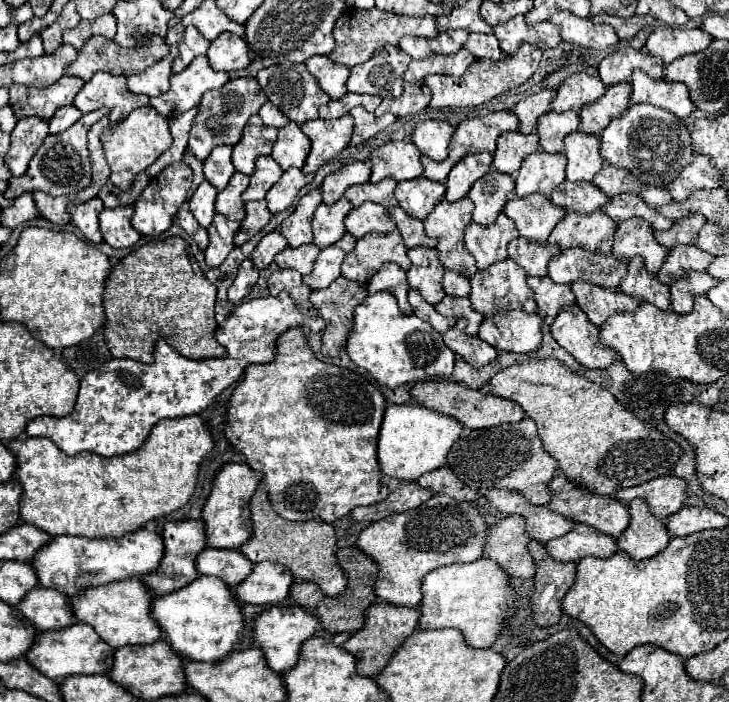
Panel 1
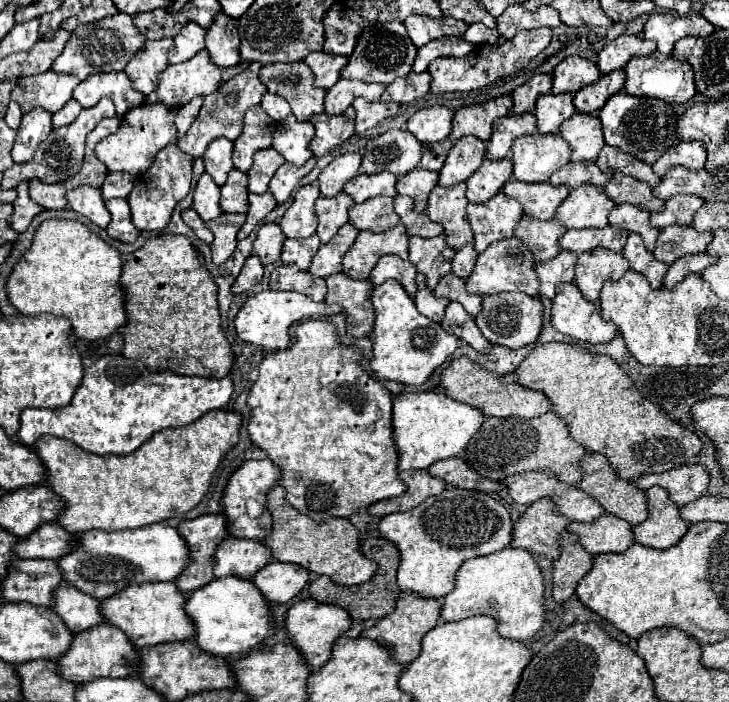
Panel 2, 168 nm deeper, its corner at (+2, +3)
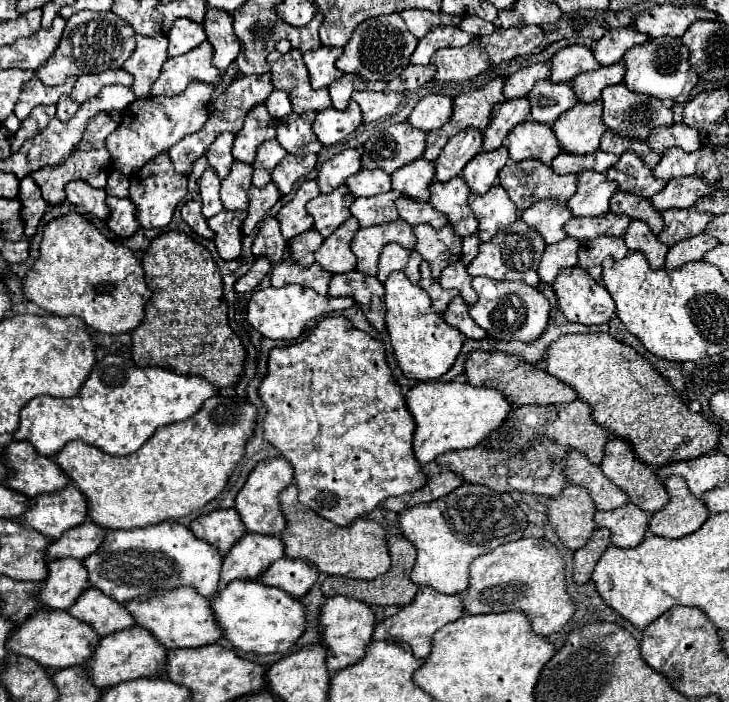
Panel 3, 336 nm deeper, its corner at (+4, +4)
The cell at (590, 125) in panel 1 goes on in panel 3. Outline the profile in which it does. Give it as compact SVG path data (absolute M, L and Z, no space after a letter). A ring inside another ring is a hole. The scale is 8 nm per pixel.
M623 63L611 67L599 67L595 71L587 71L573 79L573 91L581 103L591 103L601 97L601 91L609 85L617 85L623 81L625 67Z

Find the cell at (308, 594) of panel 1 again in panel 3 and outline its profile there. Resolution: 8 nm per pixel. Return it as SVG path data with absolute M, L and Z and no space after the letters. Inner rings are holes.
M389 537L387 547L389 547L389 555L391 555L391 569L385 575L381 575L373 581L353 581L347 577L327 577L321 585L323 595L325 597L343 595L343 597L363 601L367 605L399 605L399 607L403 607L403 605L411 603L415 599L417 591L421 589L419 585L411 583L411 567L415 565L415 557L417 557L415 545L405 537Z

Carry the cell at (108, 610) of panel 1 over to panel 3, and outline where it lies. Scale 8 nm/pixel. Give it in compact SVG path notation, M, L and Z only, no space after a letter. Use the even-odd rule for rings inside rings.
M179 587L175 591L157 591L149 597L137 597L125 603L135 621L151 631L159 643L167 649L187 649L201 647L209 643L217 643L223 635L221 627L215 623L215 615L211 611L211 603L207 597L199 595L193 587Z

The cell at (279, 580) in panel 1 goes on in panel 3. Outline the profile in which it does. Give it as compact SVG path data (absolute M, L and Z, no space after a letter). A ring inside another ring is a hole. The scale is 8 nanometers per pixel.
M283 557L275 561L263 575L261 583L283 589L293 597L303 597L319 577L319 569L303 559L289 559Z

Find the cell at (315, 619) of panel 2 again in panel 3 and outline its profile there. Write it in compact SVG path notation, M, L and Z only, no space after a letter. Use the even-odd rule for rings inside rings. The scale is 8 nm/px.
M331 597L323 605L321 627L323 627L323 643L327 645L327 649L331 649L331 653L327 657L327 667L331 673L335 673L335 671L341 671L363 659L365 649L373 637L375 613L363 601L349 599L349 597Z

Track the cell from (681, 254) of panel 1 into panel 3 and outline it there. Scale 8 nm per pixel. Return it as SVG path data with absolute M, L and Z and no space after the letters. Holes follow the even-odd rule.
M693 207L691 209L667 209L663 211L663 231L659 233L659 241L665 245L675 245L687 237L693 237L697 233L703 233L707 223L713 217L709 213L699 213Z

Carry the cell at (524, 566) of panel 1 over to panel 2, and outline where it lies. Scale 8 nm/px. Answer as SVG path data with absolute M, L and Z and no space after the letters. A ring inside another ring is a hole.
M549 498L533 502L515 522L511 548L521 548L547 560L559 556L557 536L565 530L567 518L555 514L555 506Z

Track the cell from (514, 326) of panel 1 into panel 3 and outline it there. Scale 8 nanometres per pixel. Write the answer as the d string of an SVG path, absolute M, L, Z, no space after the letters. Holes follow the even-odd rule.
M473 277L473 289L477 291L479 301L469 309L469 315L479 327L487 331L489 337L501 341L519 339L531 343L545 331L551 305L539 289L529 287L523 281L495 281L487 277Z

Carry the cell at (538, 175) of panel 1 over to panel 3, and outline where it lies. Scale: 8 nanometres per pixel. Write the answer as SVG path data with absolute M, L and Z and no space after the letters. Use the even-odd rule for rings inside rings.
M525 121L515 125L509 131L505 145L513 161L539 159L543 163L551 163L551 159L561 153L559 141L553 135L551 127L535 121Z

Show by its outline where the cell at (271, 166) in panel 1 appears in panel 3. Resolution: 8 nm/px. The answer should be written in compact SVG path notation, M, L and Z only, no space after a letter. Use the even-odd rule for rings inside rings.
M271 139L263 143L257 149L257 159L253 163L253 185L255 187L265 187L271 181L273 169L279 165L279 161L287 155L287 151L279 145L277 139Z

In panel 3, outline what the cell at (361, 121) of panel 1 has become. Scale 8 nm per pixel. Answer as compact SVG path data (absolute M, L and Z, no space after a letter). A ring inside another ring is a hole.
M355 91L353 101L363 111L363 121L377 121L395 113L403 101L403 93L375 93L375 91Z

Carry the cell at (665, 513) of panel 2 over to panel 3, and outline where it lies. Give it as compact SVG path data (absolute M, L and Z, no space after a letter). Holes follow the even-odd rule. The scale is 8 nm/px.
M667 477L663 483L671 495L671 501L661 511L651 515L649 531L669 539L679 539L697 531L709 517L707 505L689 493L689 487L683 483L683 479Z

